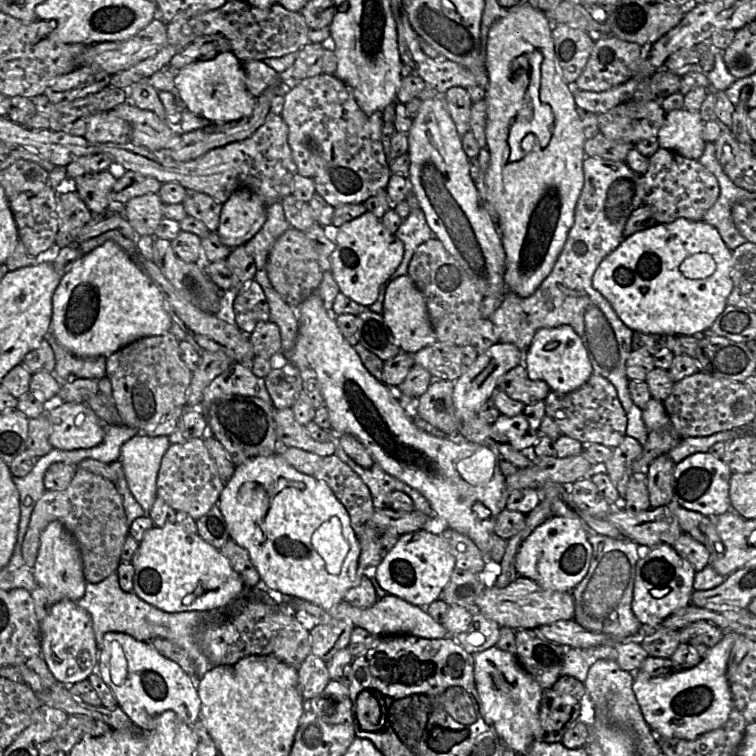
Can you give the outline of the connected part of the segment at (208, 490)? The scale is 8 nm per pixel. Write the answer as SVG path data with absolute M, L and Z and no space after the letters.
M196 438L183 444L174 443L169 446L161 460L157 476L157 496L175 511L186 512L198 520L217 505L225 483L205 447L204 440Z

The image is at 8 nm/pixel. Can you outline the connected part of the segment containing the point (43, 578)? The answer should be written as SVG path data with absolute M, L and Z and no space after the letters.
M59 521L50 522L42 532L33 575L37 584L47 591L51 605L63 599L77 602L85 594L87 582L79 547Z

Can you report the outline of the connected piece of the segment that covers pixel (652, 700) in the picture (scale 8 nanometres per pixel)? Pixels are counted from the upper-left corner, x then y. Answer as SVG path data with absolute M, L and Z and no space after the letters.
M725 632L723 639L707 650L697 666L671 676L637 678L633 673L632 688L641 713L661 739L695 740L726 723L734 708L727 681L728 659L738 636L734 632Z

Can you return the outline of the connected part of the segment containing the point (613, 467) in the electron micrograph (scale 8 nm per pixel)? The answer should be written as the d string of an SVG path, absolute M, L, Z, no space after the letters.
M625 436L623 441L613 449L612 457L604 463L602 469L609 476L612 484L623 501L629 478L633 473L633 463L642 454L643 446L635 438Z

